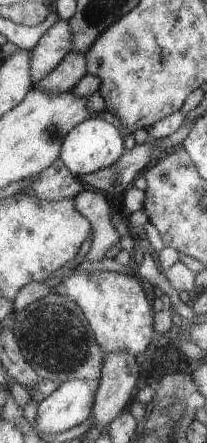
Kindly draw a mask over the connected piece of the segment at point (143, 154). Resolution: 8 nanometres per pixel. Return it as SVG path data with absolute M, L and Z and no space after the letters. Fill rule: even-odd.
M148 139L148 141L136 144L133 149L127 150L111 167L98 169L90 175L82 175L76 179L84 187L92 187L98 191L106 191L106 193L114 193L114 195L126 192L146 168L171 150L161 152L153 139ZM148 141L152 143L148 143Z

